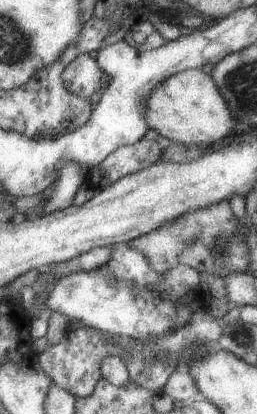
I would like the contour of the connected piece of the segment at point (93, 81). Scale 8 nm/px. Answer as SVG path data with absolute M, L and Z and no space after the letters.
M79 55L63 68L62 84L68 92L89 99L93 93L105 85L108 75L93 58L93 55Z

